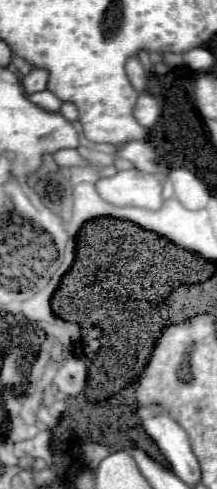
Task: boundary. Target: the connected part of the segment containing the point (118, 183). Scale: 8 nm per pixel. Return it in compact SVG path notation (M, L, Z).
M138 169L118 171L112 177L100 177L96 181L98 195L118 207L132 205L144 209L158 209L162 205L162 185L156 175L142 173Z

